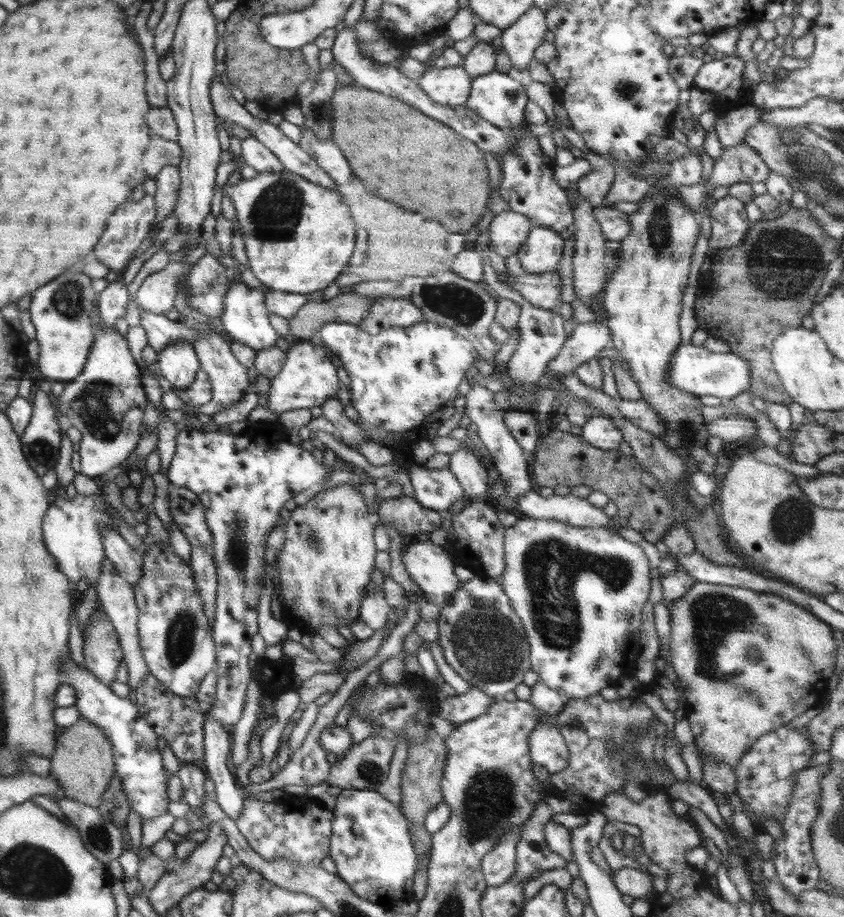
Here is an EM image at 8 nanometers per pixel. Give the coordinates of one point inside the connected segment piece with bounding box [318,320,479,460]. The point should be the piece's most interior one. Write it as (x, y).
(399, 376)

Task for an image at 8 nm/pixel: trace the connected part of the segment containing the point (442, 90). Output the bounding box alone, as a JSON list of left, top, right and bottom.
[417,66,472,106]

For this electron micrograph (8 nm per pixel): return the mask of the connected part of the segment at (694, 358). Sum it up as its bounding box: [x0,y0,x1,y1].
[666,342,752,399]

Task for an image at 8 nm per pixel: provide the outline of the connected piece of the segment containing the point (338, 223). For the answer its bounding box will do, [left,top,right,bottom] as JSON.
[222,169,356,295]

